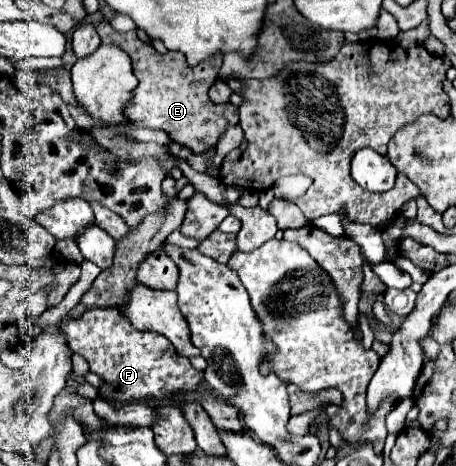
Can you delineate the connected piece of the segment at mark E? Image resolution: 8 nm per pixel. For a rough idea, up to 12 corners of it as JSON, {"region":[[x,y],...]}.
{"region":[[98,22],[102,44],[132,58],[132,124],[164,130],[206,158],[238,124],[234,104],[208,98],[222,66],[160,54],[136,30]]}

